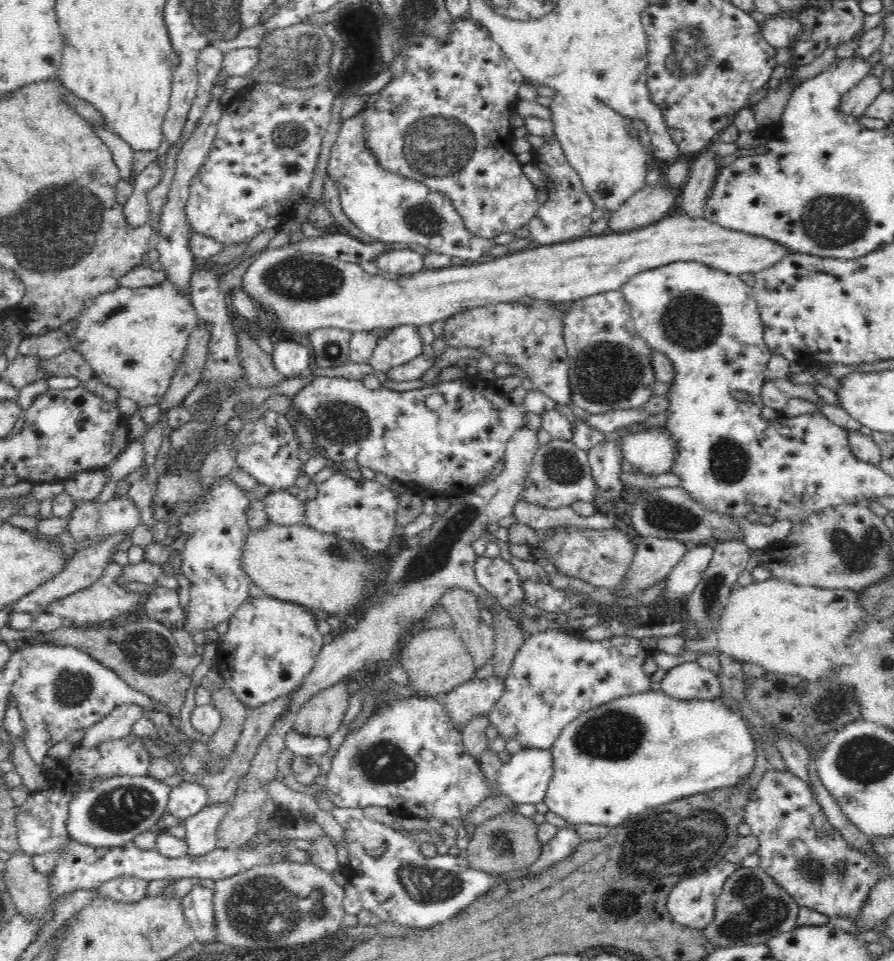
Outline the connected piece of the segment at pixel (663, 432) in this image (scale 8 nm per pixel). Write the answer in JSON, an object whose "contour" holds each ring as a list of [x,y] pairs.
{"contour":[[[633,425],[633,427],[635,431],[622,440],[618,440],[626,462],[638,467],[638,474],[661,475],[672,472],[674,462],[676,462],[677,444],[672,440],[671,434],[665,427],[660,429],[644,429],[641,431],[636,431],[637,425]]]}

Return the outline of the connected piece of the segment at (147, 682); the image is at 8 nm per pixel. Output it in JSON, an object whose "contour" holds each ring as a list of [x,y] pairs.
{"contour":[[[145,617],[120,627],[101,625],[88,629],[74,626],[60,626],[54,632],[44,633],[46,639],[56,645],[73,646],[87,652],[92,658],[117,672],[132,688],[146,693],[155,702],[167,708],[172,722],[180,714],[188,688],[192,684],[194,668],[200,664],[202,656],[186,654],[175,641],[172,628]]]}

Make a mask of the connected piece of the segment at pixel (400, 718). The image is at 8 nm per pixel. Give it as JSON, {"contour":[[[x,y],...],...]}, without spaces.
{"contour":[[[414,696],[384,706],[358,731],[346,735],[333,756],[322,791],[337,808],[387,806],[396,813],[426,820],[432,825],[449,825],[460,830],[467,815],[491,795],[491,786],[486,780],[479,760],[464,751],[461,730],[450,725],[443,700]]]}

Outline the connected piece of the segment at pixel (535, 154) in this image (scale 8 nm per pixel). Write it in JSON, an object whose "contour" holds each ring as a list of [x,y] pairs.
{"contour":[[[548,142],[544,146],[537,148],[532,152],[532,163],[542,169],[546,176],[553,178],[552,187],[547,191],[547,201],[538,209],[538,214],[534,216],[526,225],[529,226],[529,237],[532,244],[553,245],[580,239],[581,237],[590,237],[590,225],[592,224],[592,212],[596,209],[593,200],[586,194],[583,184],[579,179],[578,172],[567,162],[567,156],[563,154],[563,148],[558,142]]]}

